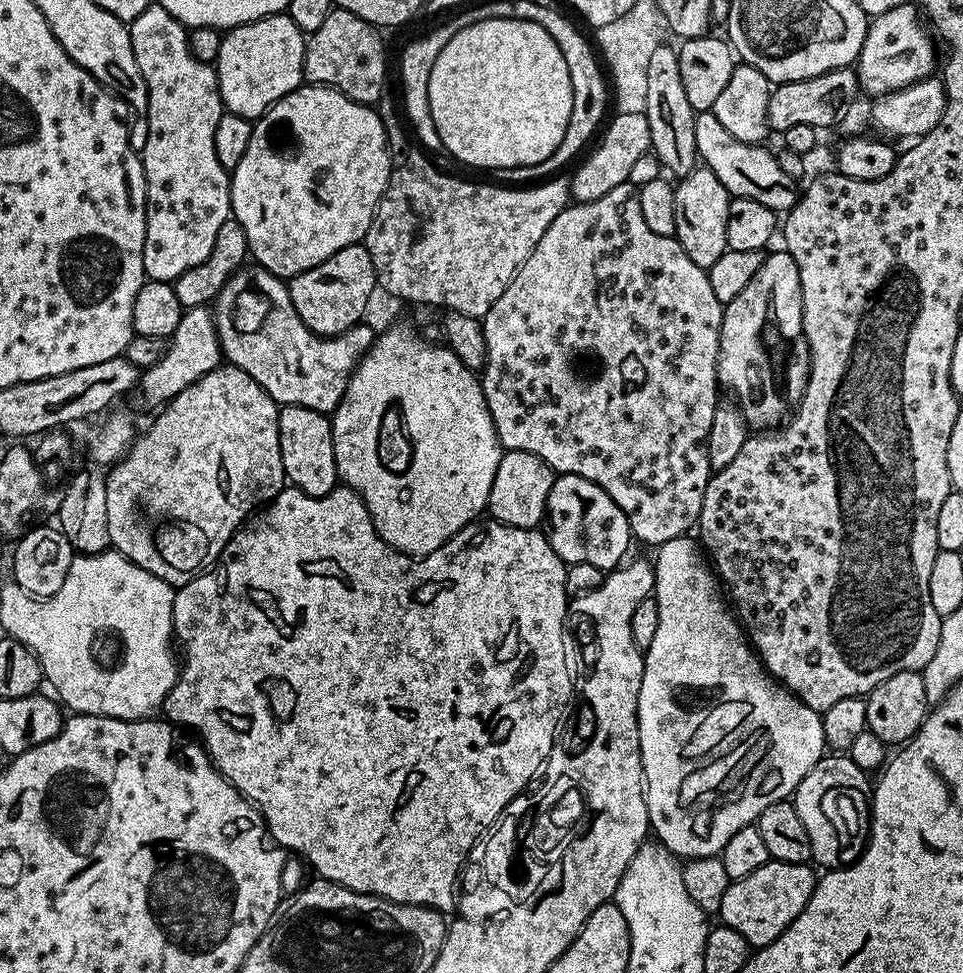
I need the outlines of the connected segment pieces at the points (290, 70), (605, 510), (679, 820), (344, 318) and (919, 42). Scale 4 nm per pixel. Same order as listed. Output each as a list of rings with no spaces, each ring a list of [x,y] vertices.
[[[287,14],[267,16],[237,28],[229,28],[223,33],[223,37],[224,41],[218,50],[218,58],[214,67],[218,78],[220,97],[227,111],[255,121],[263,116],[273,104],[277,104],[283,96],[301,87],[304,80],[304,45],[306,36],[298,26],[294,26],[294,22]]]
[[[571,474],[557,475],[550,486],[546,535],[565,565],[590,562],[590,566],[605,570],[617,567],[627,557],[624,555],[628,552],[630,541],[628,519],[614,498],[610,498],[602,486]]]
[[[691,535],[679,536],[655,549],[654,595],[658,602],[658,631],[654,633],[654,642],[650,642],[650,646],[644,652],[642,686],[638,690],[638,738],[640,739],[640,757],[644,767],[648,822],[655,839],[669,848],[673,856],[683,858],[685,861],[706,859],[708,856],[719,857],[724,851],[726,842],[730,842],[730,838],[734,838],[738,830],[755,825],[756,819],[762,814],[762,810],[766,810],[766,806],[779,800],[788,800],[806,774],[809,774],[813,766],[826,755],[821,713],[806,706],[767,672],[735,611],[730,607],[713,565],[706,559],[701,545],[692,539]]]
[[[359,243],[344,247],[326,262],[311,267],[310,270],[306,270],[298,276],[291,277],[288,285],[291,301],[295,310],[298,311],[299,317],[302,318],[303,324],[317,336],[337,336],[361,321],[367,299],[372,288],[377,286],[377,282],[369,251],[366,250],[363,243]]]
[[[912,2],[894,6],[894,10],[886,10],[886,14],[875,17],[869,23],[860,58],[854,68],[860,78],[861,89],[865,93],[869,92],[872,98],[879,98],[887,92],[897,92],[899,88],[905,88],[915,84],[917,80],[924,80],[927,76],[933,75],[935,68],[932,67],[935,64],[937,67],[938,64],[937,45],[926,24],[924,29],[923,23],[925,24],[925,21],[917,5]]]

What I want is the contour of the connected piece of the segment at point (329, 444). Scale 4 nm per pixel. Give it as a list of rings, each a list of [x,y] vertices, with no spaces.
[[[285,404],[280,408],[278,434],[284,475],[291,487],[302,490],[307,496],[325,496],[337,488],[332,422],[325,413],[306,406]]]

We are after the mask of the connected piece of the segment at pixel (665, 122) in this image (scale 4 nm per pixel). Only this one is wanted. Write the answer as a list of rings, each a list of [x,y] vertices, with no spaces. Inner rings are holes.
[[[660,42],[647,64],[647,99],[644,117],[648,120],[652,135],[651,151],[655,152],[665,169],[677,172],[683,178],[697,167],[698,155],[695,146],[695,120],[697,113],[686,99],[682,86],[682,70],[678,67],[679,51],[666,42]]]

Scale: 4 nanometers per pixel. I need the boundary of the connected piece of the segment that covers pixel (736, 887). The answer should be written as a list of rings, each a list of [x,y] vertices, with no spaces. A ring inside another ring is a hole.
[[[769,859],[754,874],[746,878],[733,880],[722,898],[718,911],[719,918],[729,928],[738,930],[749,945],[763,946],[774,942],[802,914],[806,902],[812,896],[818,879],[817,873],[811,872],[808,864],[791,864],[781,860]]]

